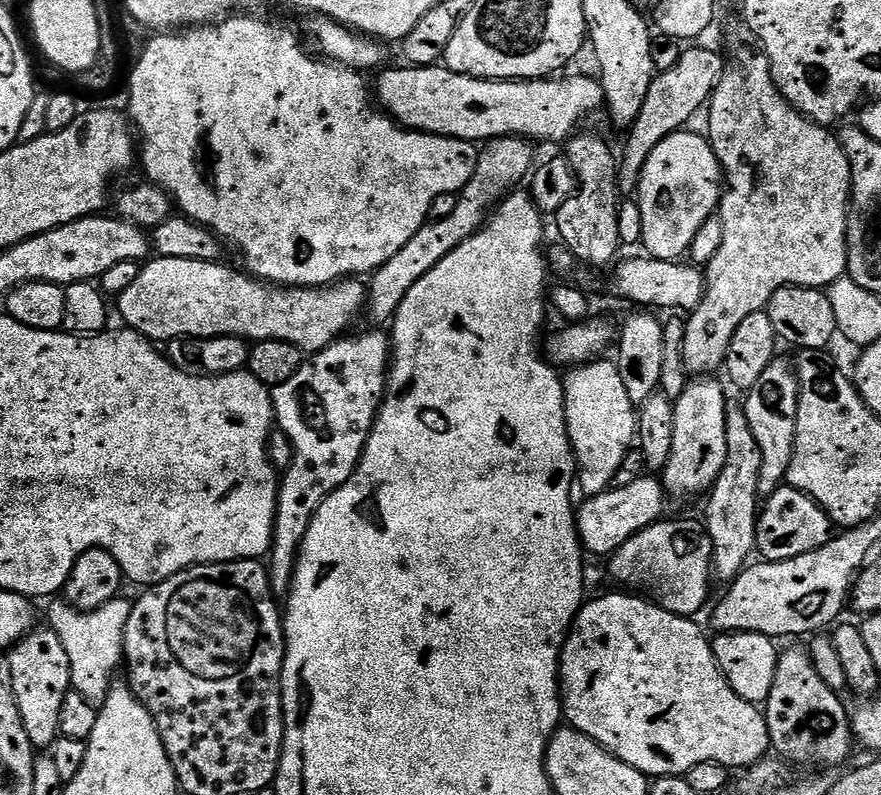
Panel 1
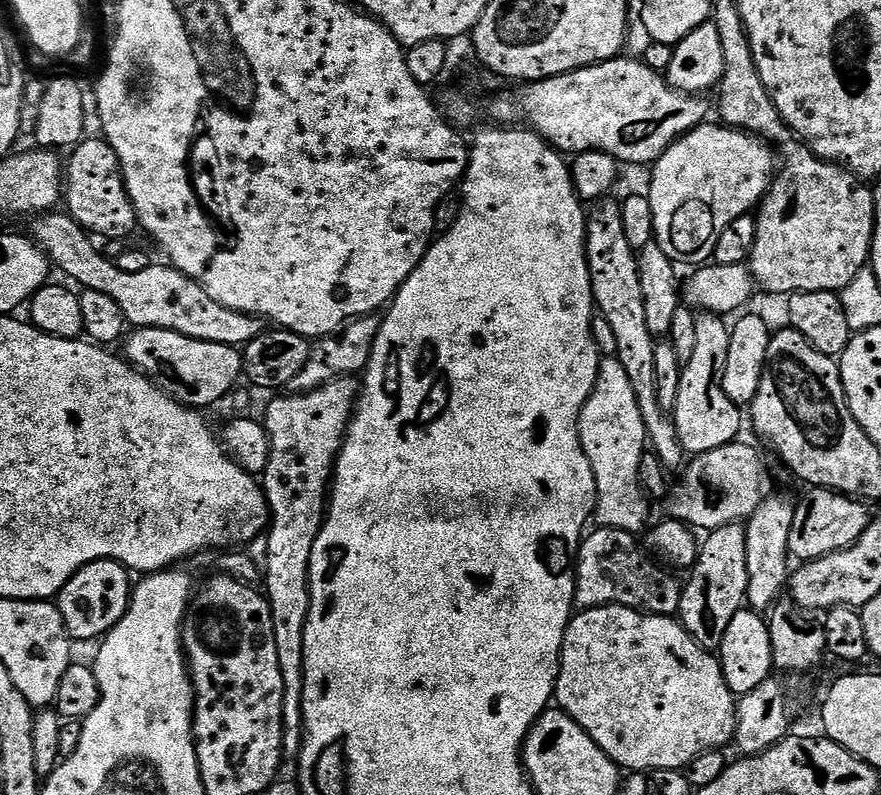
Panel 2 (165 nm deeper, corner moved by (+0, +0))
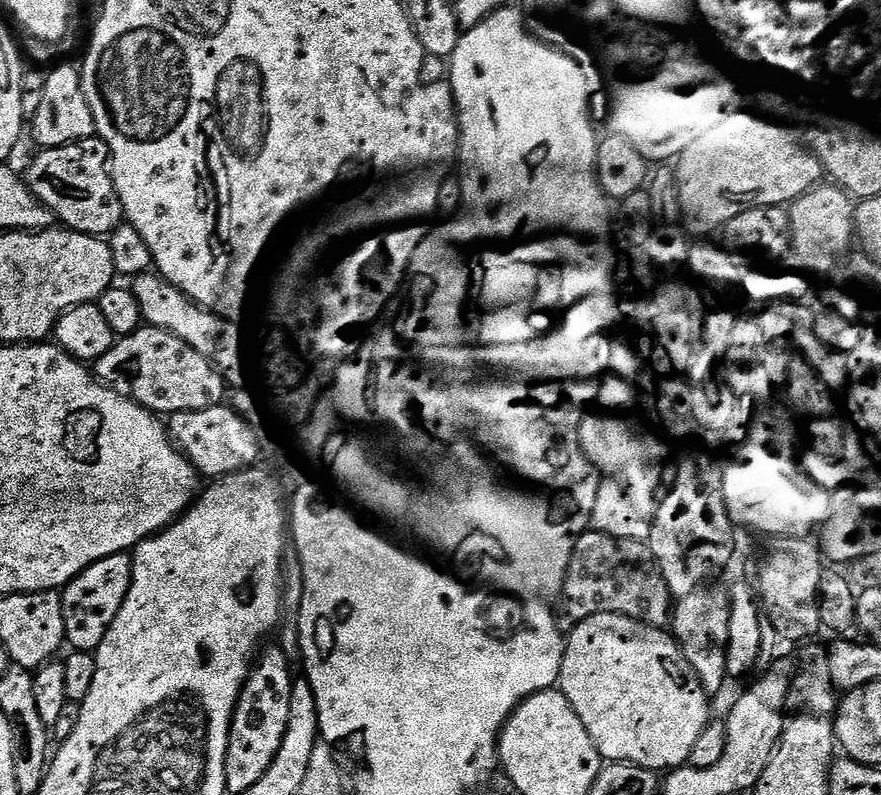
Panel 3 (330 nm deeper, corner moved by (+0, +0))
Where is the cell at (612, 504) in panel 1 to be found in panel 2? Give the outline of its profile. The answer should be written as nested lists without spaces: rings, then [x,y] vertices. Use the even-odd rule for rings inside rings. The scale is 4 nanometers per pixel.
[[[733,442],[726,446],[718,446],[718,450],[693,455],[687,461],[682,472],[684,481],[676,485],[673,483],[670,495],[667,497],[667,500],[669,499],[667,515],[671,519],[681,521],[696,530],[704,528],[703,531],[709,533],[715,528],[747,522],[751,518],[758,510],[759,504],[769,495],[768,472],[764,469],[764,460],[760,457],[759,450],[751,448],[748,444],[740,443]]]

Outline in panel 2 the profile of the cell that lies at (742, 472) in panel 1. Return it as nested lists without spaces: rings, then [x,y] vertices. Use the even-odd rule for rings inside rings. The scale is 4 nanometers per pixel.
[[[743,523],[731,524],[715,528],[713,532],[703,537],[696,553],[696,562],[690,569],[692,577],[683,581],[682,602],[678,619],[684,629],[695,638],[703,648],[709,650],[719,649],[722,638],[726,638],[726,630],[738,614],[745,607],[747,601],[747,566],[746,566],[746,534],[747,530]]]

